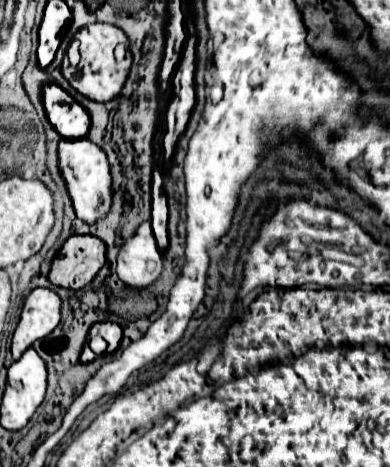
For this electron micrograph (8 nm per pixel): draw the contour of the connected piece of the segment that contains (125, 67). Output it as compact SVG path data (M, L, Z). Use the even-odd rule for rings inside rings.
M95 22L95 24L87 24L83 26L77 34L75 40L79 40L79 52L81 52L81 60L77 66L71 66L67 60L63 60L61 64L61 74L65 76L65 80L83 96L87 96L89 100L95 102L109 102L109 98L115 98L121 90L121 86L125 84L125 78L129 74L129 66L131 66L131 54L127 54L121 62L117 62L113 58L113 48L117 44L125 44L127 46L127 36L121 28L113 26L113 24L103 24L103 22Z

